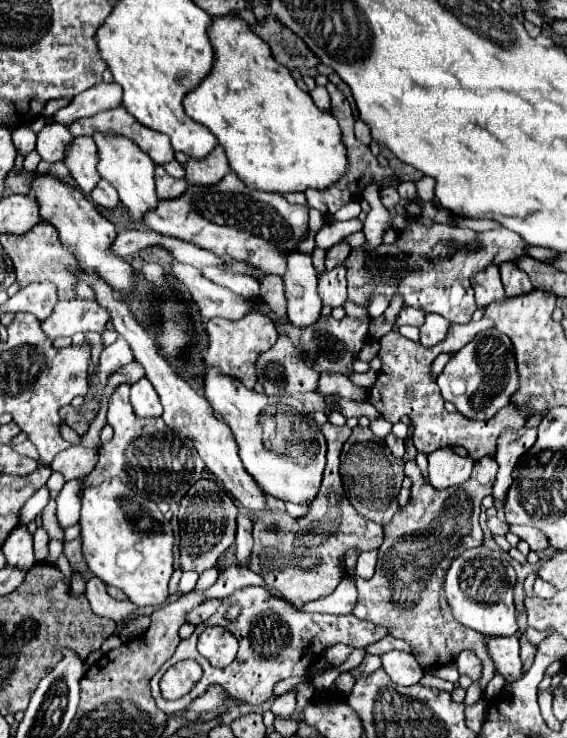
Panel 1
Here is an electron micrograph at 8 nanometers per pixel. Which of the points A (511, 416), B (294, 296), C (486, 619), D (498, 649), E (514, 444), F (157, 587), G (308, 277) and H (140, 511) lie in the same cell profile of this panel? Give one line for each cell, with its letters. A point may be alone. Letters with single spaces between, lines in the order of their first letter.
A
B G
C
D
E
F H

